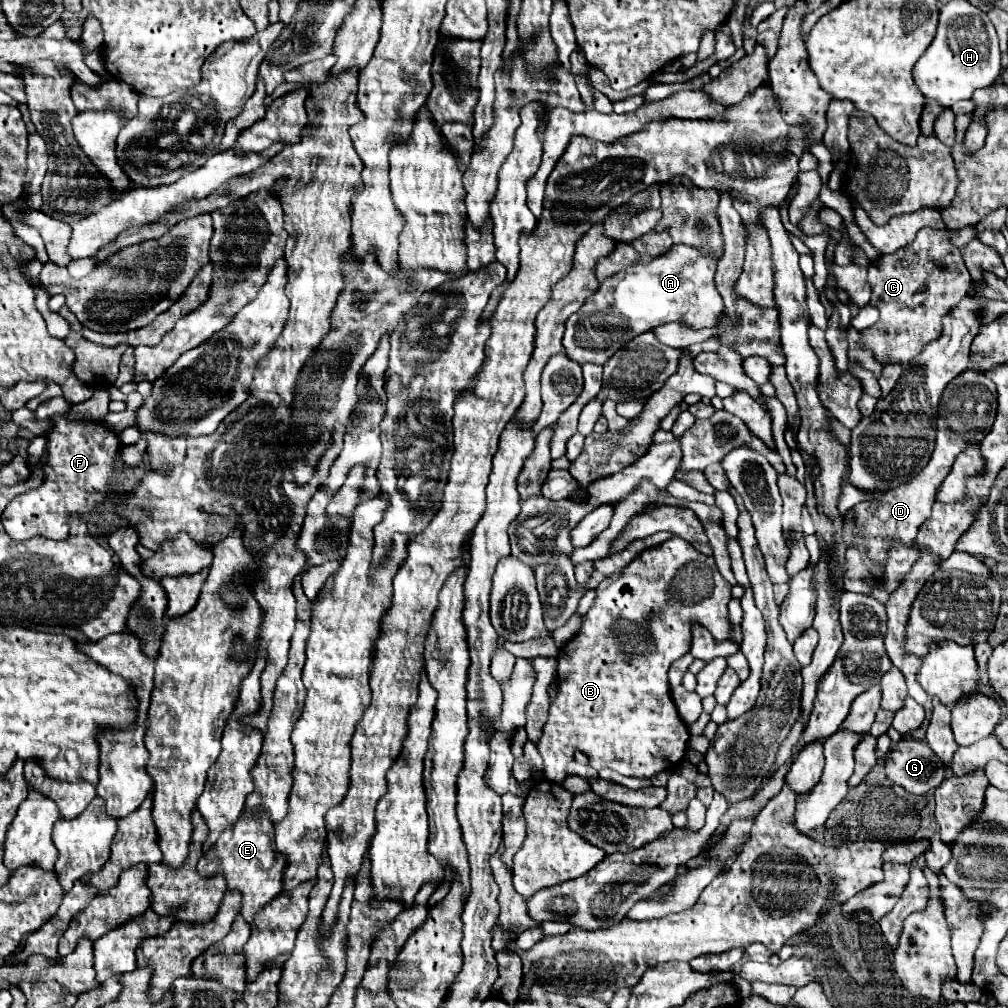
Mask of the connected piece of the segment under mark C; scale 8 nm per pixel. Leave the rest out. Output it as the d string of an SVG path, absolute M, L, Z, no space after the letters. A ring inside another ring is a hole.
M922 227L912 245L890 255L880 255L868 267L868 283L872 287L870 305L880 311L876 325L860 331L858 345L870 349L880 365L908 365L928 343L940 337L944 315L952 311L968 293L972 277L962 255L952 247L948 231Z

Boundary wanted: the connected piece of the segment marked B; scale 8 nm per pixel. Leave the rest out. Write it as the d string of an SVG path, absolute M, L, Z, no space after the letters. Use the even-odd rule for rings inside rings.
M680 537L644 549L626 569L598 585L596 601L584 615L582 629L562 647L558 657L558 695L550 705L550 715L538 741L538 751L544 759L544 777L548 781L564 781L566 767L572 761L572 751L586 753L594 769L610 767L626 777L652 777L662 769L674 769L674 765L684 759L690 735L672 703L666 673L672 661L690 651L692 623L708 627L716 641L740 637L740 631L732 629L728 623L730 589L732 585L720 575L714 557L702 555ZM620 619L628 619L628 623L648 623L648 643L628 647L628 643L616 635L616 623L620 623Z

